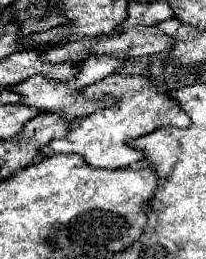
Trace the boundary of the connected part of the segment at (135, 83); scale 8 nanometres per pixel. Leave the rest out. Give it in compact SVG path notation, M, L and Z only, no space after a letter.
M114 73L90 87L84 87L82 94L92 101L102 101L106 95L118 101L112 107L98 109L88 117L80 117L72 121L64 139L54 139L48 145L40 147L42 157L52 157L58 153L74 153L80 155L94 169L114 170L119 167L136 167L136 165L148 167L142 153L132 149L128 143L156 131L158 127L166 127L166 125L188 127L188 115L180 109L180 105L174 103L174 99L170 99L166 91L160 91L150 79L144 77Z

